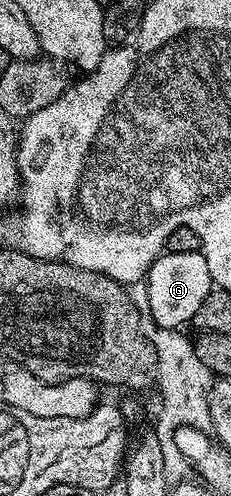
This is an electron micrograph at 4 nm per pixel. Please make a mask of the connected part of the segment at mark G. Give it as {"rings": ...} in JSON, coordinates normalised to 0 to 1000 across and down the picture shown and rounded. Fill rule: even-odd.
{"rings":[[[719,510],[675,518],[619,569],[662,649],[688,659],[784,663],[831,649],[844,627],[922,581],[896,522],[866,510]]]}

